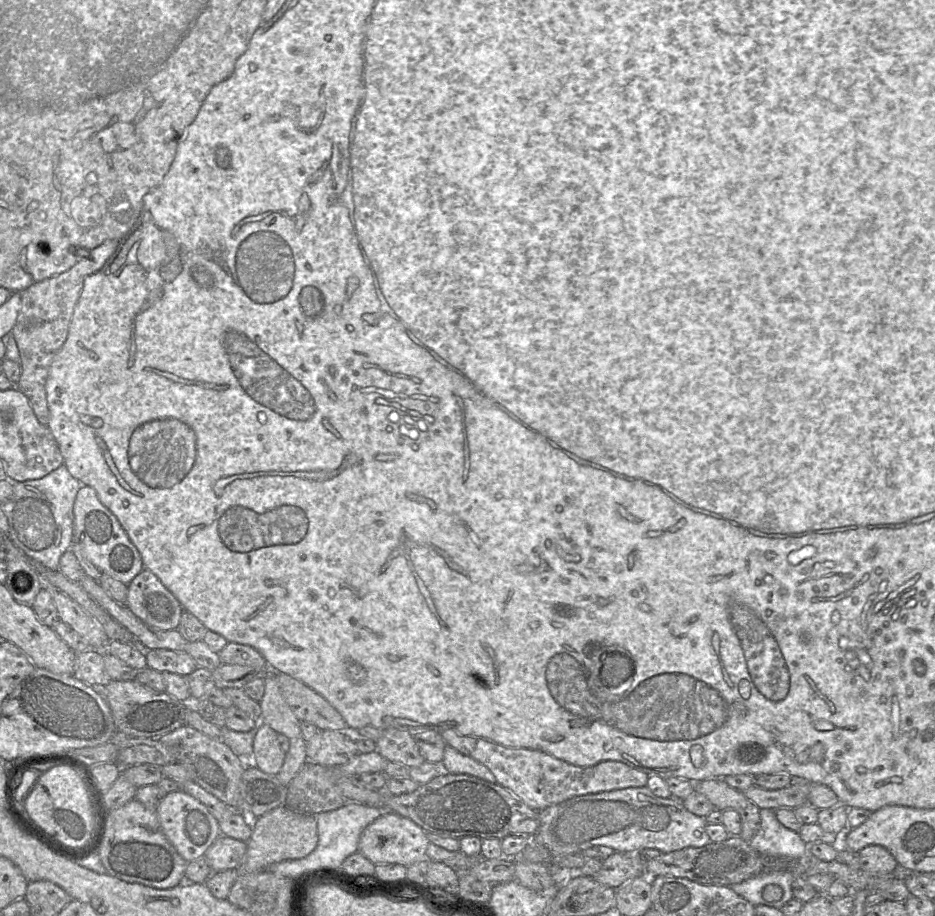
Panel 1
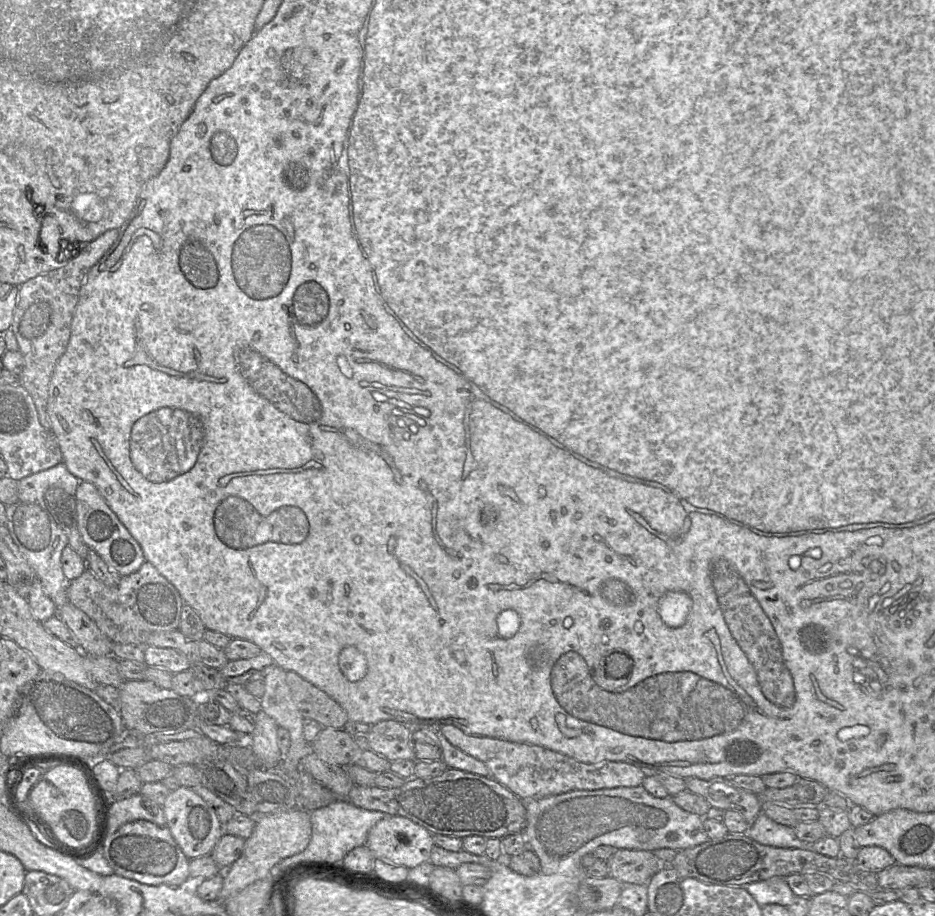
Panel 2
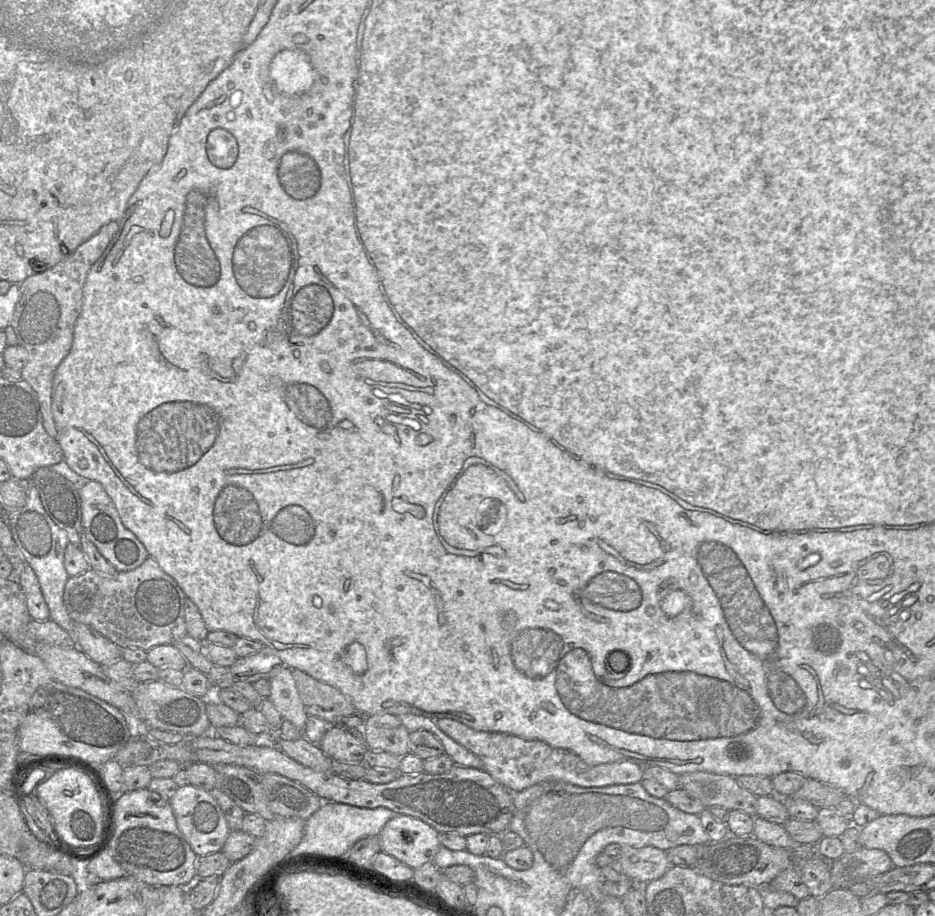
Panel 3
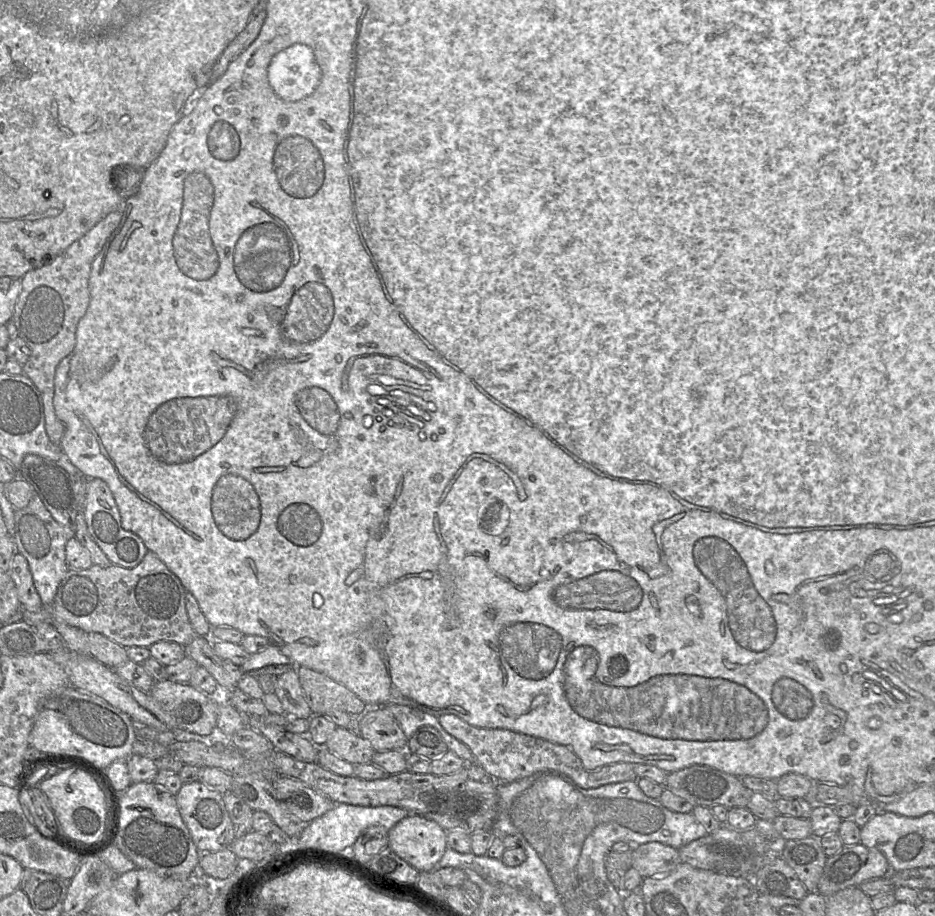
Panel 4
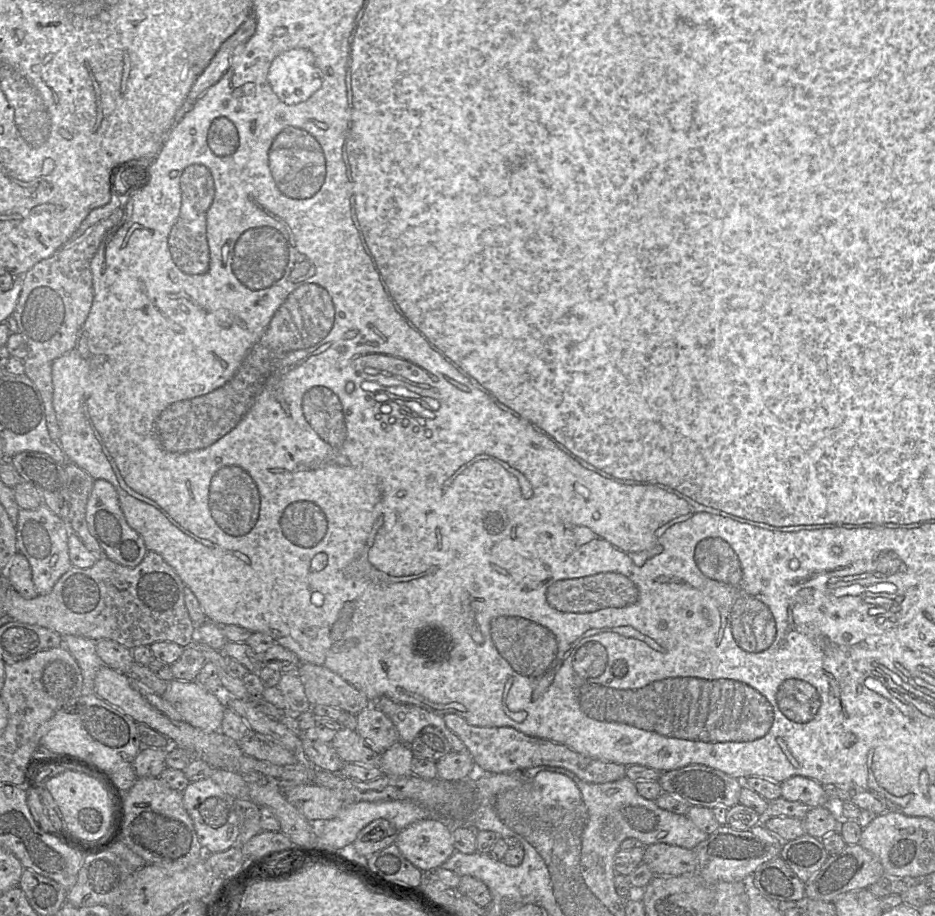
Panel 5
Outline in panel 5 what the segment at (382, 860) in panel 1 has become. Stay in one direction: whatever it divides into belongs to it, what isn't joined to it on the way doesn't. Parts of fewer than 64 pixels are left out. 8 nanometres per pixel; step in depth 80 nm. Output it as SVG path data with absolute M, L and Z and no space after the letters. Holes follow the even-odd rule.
M437 817L408 825L398 833L395 844L422 872L441 867L455 851L451 826Z

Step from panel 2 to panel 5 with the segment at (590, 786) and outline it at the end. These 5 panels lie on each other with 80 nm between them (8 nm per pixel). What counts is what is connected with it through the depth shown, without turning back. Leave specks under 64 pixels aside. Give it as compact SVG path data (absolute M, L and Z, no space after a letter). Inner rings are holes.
M453 713L443 715L447 727L453 731L467 747L475 770L479 773L511 773L536 766L550 766L567 769L579 779L589 783L606 783L626 777L626 766L614 762L593 759L577 753L569 747L548 739L528 736L518 730L503 727L479 727L470 725L461 716Z

